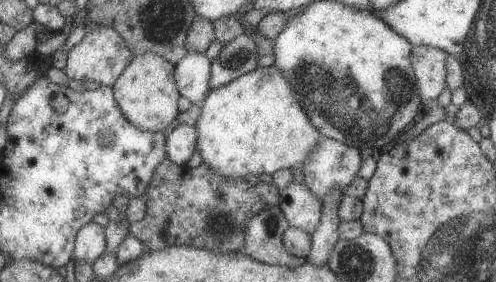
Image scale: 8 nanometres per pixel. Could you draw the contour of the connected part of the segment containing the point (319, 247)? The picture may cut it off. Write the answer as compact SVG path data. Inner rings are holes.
M329 191L320 200L321 218L319 225L311 233L311 249L306 258L306 261L313 265L326 265L329 251L340 239L337 235L337 227L341 220L338 217L337 209L343 194L341 191Z

